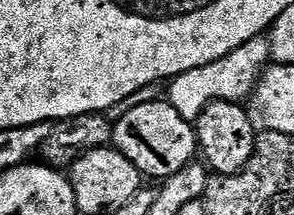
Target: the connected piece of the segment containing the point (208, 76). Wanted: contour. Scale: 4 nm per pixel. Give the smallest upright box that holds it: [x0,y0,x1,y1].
[167,36,270,122]

